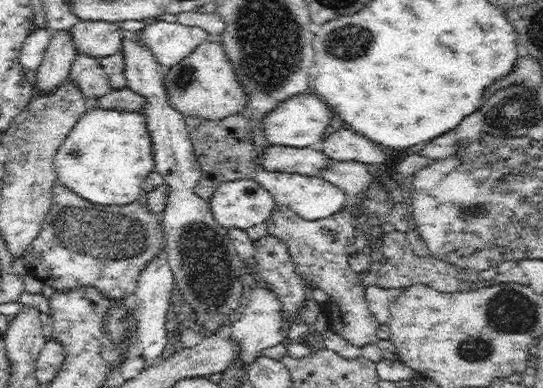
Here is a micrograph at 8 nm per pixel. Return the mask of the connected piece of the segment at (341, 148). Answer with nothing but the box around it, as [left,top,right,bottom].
[322,128,386,164]

